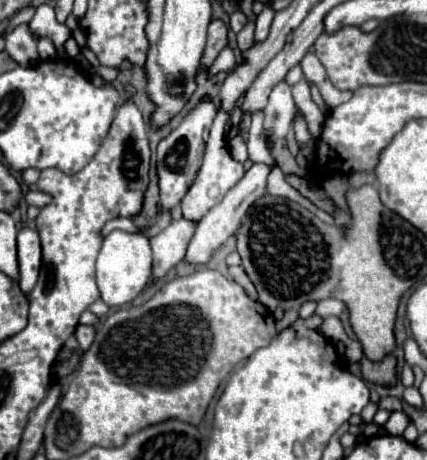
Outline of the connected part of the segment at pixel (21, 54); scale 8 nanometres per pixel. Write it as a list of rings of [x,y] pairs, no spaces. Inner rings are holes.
[[[17,25],[5,37],[5,51],[19,63],[19,65],[35,65],[39,61],[37,55],[37,41],[29,33],[29,25]]]

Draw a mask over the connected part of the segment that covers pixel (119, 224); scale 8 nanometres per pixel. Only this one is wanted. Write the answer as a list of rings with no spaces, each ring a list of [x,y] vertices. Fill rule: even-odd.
[[[117,217],[117,219],[111,219],[105,227],[103,227],[103,237],[109,235],[113,229],[121,229],[121,231],[127,231],[127,233],[137,233],[139,229],[135,227],[135,223],[131,219],[123,219],[123,217]]]

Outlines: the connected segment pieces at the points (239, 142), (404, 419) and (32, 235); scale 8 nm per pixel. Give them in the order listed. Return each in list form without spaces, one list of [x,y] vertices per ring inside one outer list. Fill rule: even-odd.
[[[235,137],[235,139],[231,139],[229,141],[229,153],[231,153],[231,157],[235,159],[235,161],[247,161],[247,147],[245,147],[245,141],[241,139],[241,137]]]
[[[395,411],[391,413],[384,428],[390,435],[401,436],[409,424],[410,420],[403,411]]]
[[[23,227],[17,235],[17,261],[19,261],[19,285],[25,293],[33,289],[41,269],[41,243],[35,229]]]

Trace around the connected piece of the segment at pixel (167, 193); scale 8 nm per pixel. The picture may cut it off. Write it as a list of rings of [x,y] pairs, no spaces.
[[[211,99],[199,101],[193,109],[187,111],[183,121],[177,129],[173,129],[157,147],[157,173],[159,173],[159,189],[161,189],[161,207],[173,209],[179,205],[183,195],[189,191],[189,185],[197,177],[197,169],[201,167],[203,153],[205,153],[205,141],[209,135],[209,127],[215,119],[217,107]]]

